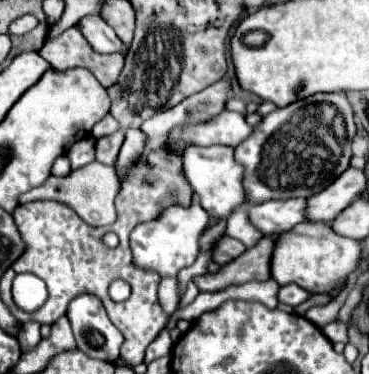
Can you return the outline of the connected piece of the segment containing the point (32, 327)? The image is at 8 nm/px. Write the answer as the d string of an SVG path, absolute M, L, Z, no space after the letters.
M33 321L25 324L25 326L21 328L21 334L18 334L17 339L18 342L21 342L21 348L23 348L23 350L25 350L25 348L33 348L33 346L39 344L39 340L41 340L39 328L41 328L41 324Z

